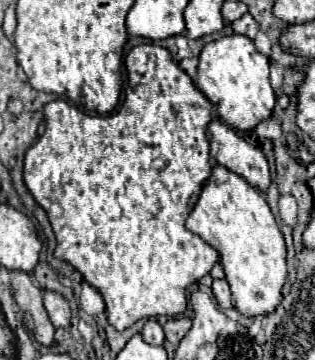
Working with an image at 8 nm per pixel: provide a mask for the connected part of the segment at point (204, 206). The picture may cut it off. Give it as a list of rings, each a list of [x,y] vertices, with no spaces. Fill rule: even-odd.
[[[213,164],[209,178],[203,182],[199,200],[189,212],[187,218],[187,230],[201,236],[207,244],[211,244],[219,252],[219,262],[225,272],[225,280],[231,286],[231,298],[233,306],[245,314],[245,316],[257,316],[257,314],[269,314],[277,308],[281,296],[281,288],[287,280],[287,266],[285,266],[285,242],[283,234],[275,222],[273,212],[269,210],[269,204],[265,202],[263,194],[253,188],[243,176],[227,170],[221,164]]]

